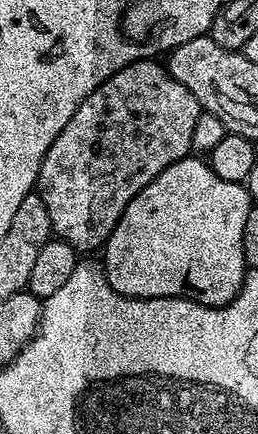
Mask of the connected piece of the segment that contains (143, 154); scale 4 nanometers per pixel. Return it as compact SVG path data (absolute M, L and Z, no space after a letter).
M161 61L133 62L108 76L108 80L76 108L72 120L68 120L60 136L52 140L52 148L48 148L42 161L36 186L48 210L51 231L79 252L105 247L130 201L149 182L156 180L166 166L176 164L191 153L192 128L196 128L199 113L196 96L174 79Z

